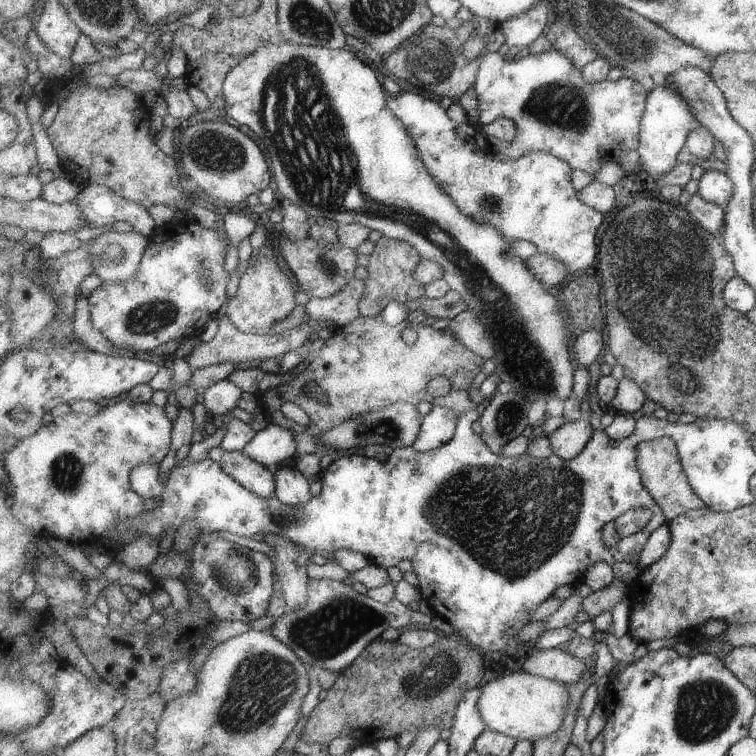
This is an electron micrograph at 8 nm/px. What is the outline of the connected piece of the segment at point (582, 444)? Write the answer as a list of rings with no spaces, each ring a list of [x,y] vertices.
[[[587,419],[565,423],[549,436],[555,455],[571,460],[591,442],[595,430]]]

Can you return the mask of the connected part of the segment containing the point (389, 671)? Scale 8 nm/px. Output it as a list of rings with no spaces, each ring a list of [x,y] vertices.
[[[457,634],[444,636],[433,646],[424,649],[413,649],[398,640],[387,642],[379,637],[369,644],[351,667],[339,675],[335,684],[328,690],[326,698],[311,711],[302,729],[301,740],[314,745],[327,745],[337,737],[350,736],[363,744],[397,739],[407,731],[417,736],[429,726],[452,731],[455,726],[455,712],[459,708],[461,698],[477,692],[485,676],[481,656],[482,652],[478,648]]]

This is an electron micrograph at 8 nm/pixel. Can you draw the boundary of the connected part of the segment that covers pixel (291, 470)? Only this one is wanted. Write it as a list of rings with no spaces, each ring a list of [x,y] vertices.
[[[292,463],[277,466],[273,471],[277,481],[275,497],[283,504],[297,507],[311,500],[311,480],[294,468]]]

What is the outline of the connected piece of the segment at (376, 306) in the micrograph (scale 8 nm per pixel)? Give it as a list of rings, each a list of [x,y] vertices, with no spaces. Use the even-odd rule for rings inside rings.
[[[381,237],[375,245],[374,251],[369,256],[367,265],[368,277],[365,279],[365,296],[361,302],[362,316],[375,316],[385,310],[385,306],[393,300],[408,305],[424,295],[419,282],[415,280],[415,268],[423,262],[423,256],[409,244],[401,240]]]

